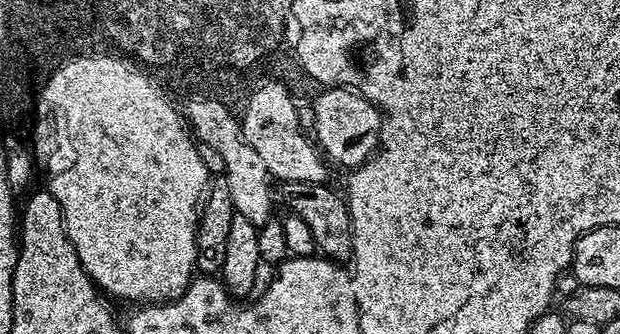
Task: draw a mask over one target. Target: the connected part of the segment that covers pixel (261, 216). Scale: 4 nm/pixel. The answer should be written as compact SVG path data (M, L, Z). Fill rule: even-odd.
M218 97L210 101L192 101L185 103L185 116L198 141L217 148L225 160L224 175L229 184L229 196L233 196L233 208L236 214L253 220L261 227L273 217L271 210L271 185L273 179L261 161L261 156L245 140L240 119ZM187 110L187 114L186 114ZM195 128L195 130L194 130Z

